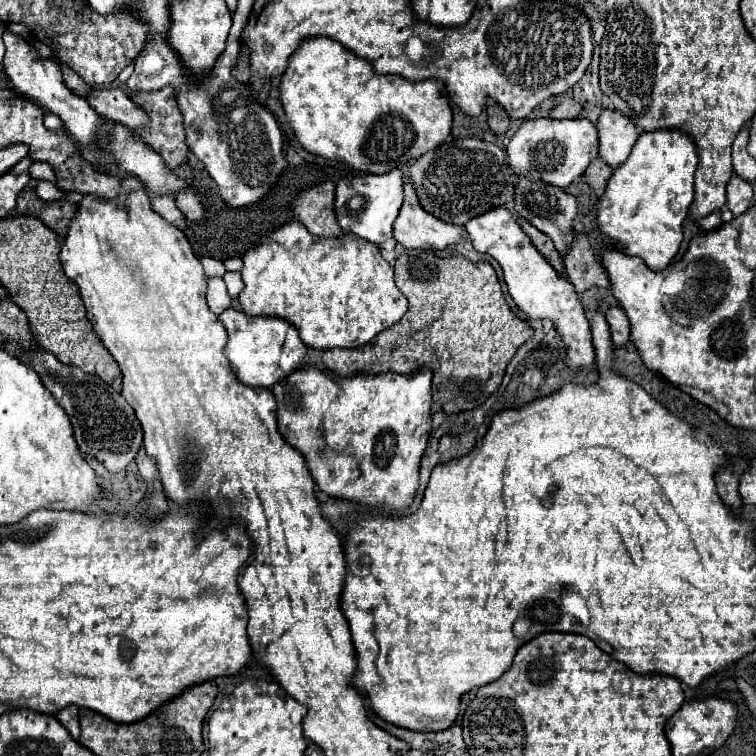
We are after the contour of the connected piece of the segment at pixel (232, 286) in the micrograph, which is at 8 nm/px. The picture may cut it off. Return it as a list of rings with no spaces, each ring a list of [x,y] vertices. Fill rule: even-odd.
[[[226,272],[222,276],[224,282],[226,282],[226,288],[228,288],[228,294],[232,298],[238,298],[238,294],[242,292],[244,288],[244,282],[240,272]]]

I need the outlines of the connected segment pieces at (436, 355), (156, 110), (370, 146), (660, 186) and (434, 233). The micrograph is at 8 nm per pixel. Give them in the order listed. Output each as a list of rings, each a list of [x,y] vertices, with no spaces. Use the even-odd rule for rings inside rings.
[[[416,252],[416,254],[404,254],[396,260],[394,282],[410,304],[402,320],[390,326],[388,330],[380,332],[374,340],[370,340],[360,348],[326,350],[324,366],[342,378],[350,378],[362,372],[408,374],[426,366],[432,368],[434,372],[432,392],[434,392],[434,404],[440,410],[448,414],[458,414],[482,406],[490,398],[490,394],[498,390],[504,378],[504,368],[516,354],[518,346],[522,346],[526,340],[532,338],[532,328],[526,322],[522,322],[518,316],[514,316],[512,310],[508,308],[494,268],[486,260],[472,264],[462,256],[440,258],[432,252]]]
[[[162,88],[156,92],[136,92],[134,102],[152,118],[148,130],[136,130],[138,138],[142,138],[148,146],[154,146],[170,168],[178,168],[188,158],[188,146],[184,140],[182,114],[174,100],[174,90]]]
[[[326,36],[302,40],[298,50],[290,56],[288,68],[280,80],[280,102],[304,150],[328,160],[342,160],[364,174],[386,174],[396,166],[418,160],[422,154],[440,146],[452,126],[452,108],[448,106],[446,90],[440,80],[410,82],[396,74],[376,74],[370,62]]]
[[[654,130],[654,132],[644,132],[628,160],[614,168],[612,178],[608,180],[608,186],[604,194],[596,202],[596,216],[598,216],[598,228],[600,232],[610,238],[614,244],[626,248],[622,250],[624,254],[638,256],[644,260],[644,264],[650,270],[664,270],[672,258],[676,256],[680,242],[682,242],[682,222],[688,216],[688,208],[694,198],[694,170],[696,170],[698,158],[696,158],[696,148],[694,142],[680,130]]]
[[[406,180],[404,184],[404,196],[406,200],[394,224],[394,238],[404,248],[408,250],[420,248],[436,252],[436,250],[446,250],[464,238],[464,228],[442,222],[420,206],[416,190],[412,188],[410,180]]]

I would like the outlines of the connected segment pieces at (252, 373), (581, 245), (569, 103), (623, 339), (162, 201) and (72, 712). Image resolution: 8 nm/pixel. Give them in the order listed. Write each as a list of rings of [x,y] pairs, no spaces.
[[[226,308],[222,314],[218,314],[218,320],[226,326],[230,338],[224,348],[224,354],[234,374],[246,386],[272,388],[274,384],[284,380],[290,372],[294,372],[294,368],[298,368],[306,358],[308,348],[304,342],[300,342],[298,330],[282,318],[264,318],[264,316],[250,318],[244,312]]]
[[[576,234],[572,246],[574,246],[570,250],[572,254],[564,260],[564,266],[566,266],[566,278],[574,284],[576,292],[582,294],[592,286],[607,288],[607,282],[609,288],[610,283],[607,281],[606,273],[594,258],[586,236]]]
[[[564,100],[554,110],[550,110],[548,116],[550,118],[558,118],[558,120],[562,120],[562,118],[578,118],[580,110],[582,110],[580,102],[576,102],[576,100]]]
[[[608,308],[606,310],[606,320],[610,324],[612,332],[612,342],[614,346],[626,346],[630,340],[630,320],[626,318],[622,308]]]
[[[150,194],[150,200],[152,200],[152,208],[158,212],[158,214],[162,214],[172,226],[176,226],[178,230],[186,230],[186,226],[188,226],[188,222],[186,222],[186,216],[176,208],[176,204],[174,204],[174,198],[170,198],[170,196],[154,196],[154,194]]]
[[[66,706],[56,714],[56,718],[62,722],[62,726],[70,732],[74,740],[80,738],[80,724],[78,724],[78,706]]]

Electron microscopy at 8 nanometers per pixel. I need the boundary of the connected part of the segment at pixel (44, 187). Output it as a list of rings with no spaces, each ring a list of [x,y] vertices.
[[[40,180],[38,186],[36,186],[36,194],[38,194],[42,200],[50,202],[50,200],[58,200],[58,198],[62,196],[62,190],[58,190],[56,186],[52,186],[48,180]]]

